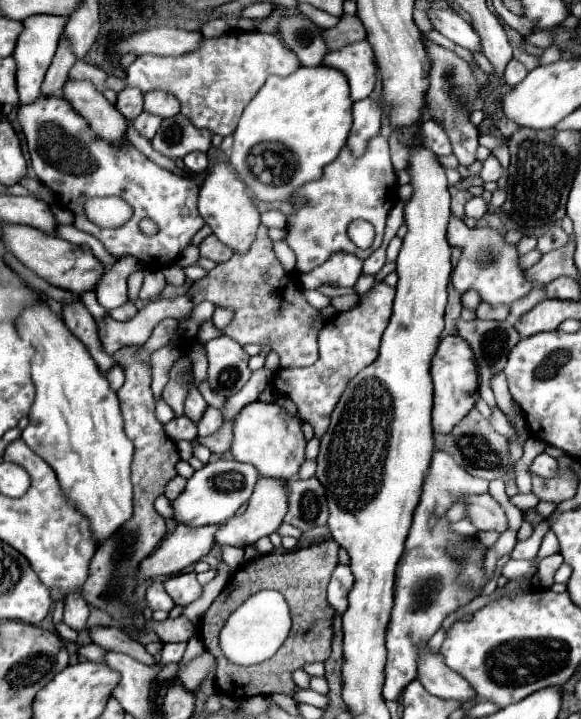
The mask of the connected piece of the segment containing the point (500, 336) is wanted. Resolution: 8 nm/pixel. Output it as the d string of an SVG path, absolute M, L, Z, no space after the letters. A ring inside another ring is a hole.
M479 303L477 307L477 317L473 321L463 321L457 319L457 331L459 335L463 335L463 339L467 339L467 343L471 343L471 349L475 351L477 357L477 365L479 365L479 373L481 373L481 381L485 385L489 385L489 379L503 371L507 355L511 351L511 347L515 347L515 343L519 343L519 333L515 331L515 327L509 321L503 321L509 317L509 307L507 305L489 305L489 303ZM483 319L493 319L493 321L483 321Z

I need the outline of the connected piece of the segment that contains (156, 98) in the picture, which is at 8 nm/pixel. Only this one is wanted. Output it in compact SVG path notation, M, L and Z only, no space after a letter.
M149 91L145 93L145 105L143 111L159 115L161 119L173 117L179 113L179 101L173 95L167 95L165 91Z

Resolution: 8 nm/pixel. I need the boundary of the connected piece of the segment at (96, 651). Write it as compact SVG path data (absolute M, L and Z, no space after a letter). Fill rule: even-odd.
M89 643L89 645L85 645L85 647L79 647L79 655L87 657L87 659L91 659L91 661L101 661L103 653L105 653L105 649L101 649L101 647L93 645L93 643ZM87 647L89 647L91 651L87 651Z

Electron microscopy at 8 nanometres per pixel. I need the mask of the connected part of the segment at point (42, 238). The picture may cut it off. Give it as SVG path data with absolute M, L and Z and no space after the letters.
M3 225L3 237L7 249L33 273L43 277L49 285L71 291L73 295L83 295L85 291L93 291L103 277L103 265L91 251L83 251L79 245L73 245L55 235L43 233L35 227L27 225Z

